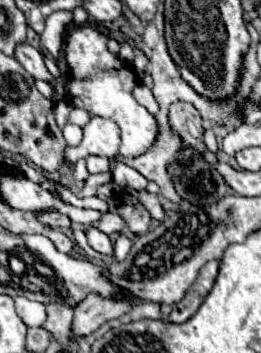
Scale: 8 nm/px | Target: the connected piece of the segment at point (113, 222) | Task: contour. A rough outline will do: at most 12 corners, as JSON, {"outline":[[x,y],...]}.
{"outline":[[106,212],[96,228],[108,236],[124,230],[124,220],[118,214]]}

